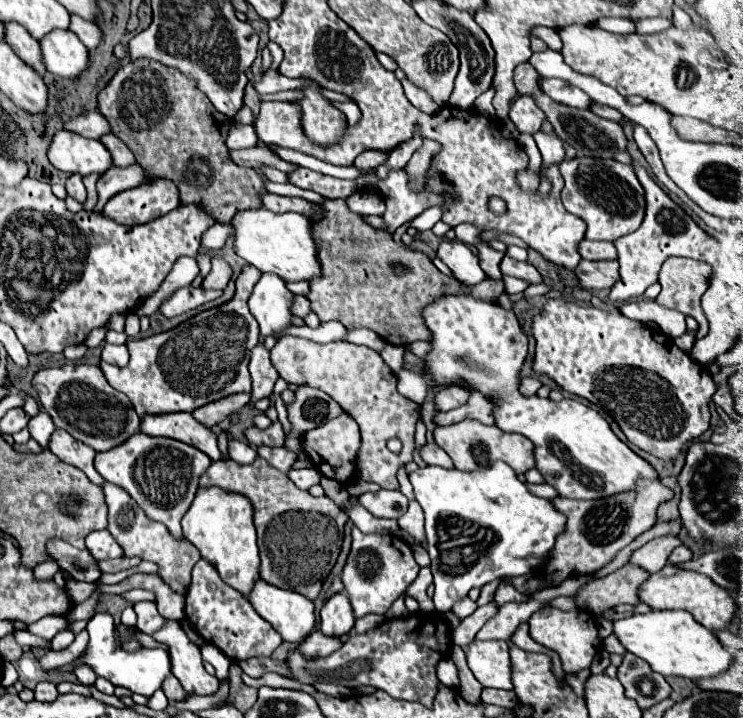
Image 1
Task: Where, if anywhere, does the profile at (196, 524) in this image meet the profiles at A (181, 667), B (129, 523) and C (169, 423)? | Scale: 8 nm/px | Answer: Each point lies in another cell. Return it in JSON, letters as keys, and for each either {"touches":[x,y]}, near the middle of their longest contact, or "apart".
{"A":"apart","B":{"touches":[193,546]},"C":"apart"}

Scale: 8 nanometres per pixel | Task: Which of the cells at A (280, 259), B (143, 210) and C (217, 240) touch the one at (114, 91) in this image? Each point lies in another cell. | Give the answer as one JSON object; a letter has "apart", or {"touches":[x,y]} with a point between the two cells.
{"A":{"touches":[243,209]},"B":{"touches":[171,182]},"C":{"touches":[222,222]}}

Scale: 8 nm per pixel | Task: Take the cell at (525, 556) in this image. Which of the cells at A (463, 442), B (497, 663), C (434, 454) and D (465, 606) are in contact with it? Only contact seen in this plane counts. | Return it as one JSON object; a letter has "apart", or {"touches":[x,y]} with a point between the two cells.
{"A":{"touches":[488,466]},"B":"apart","C":{"touches":[440,466]},"D":{"touches":[457,601]}}

